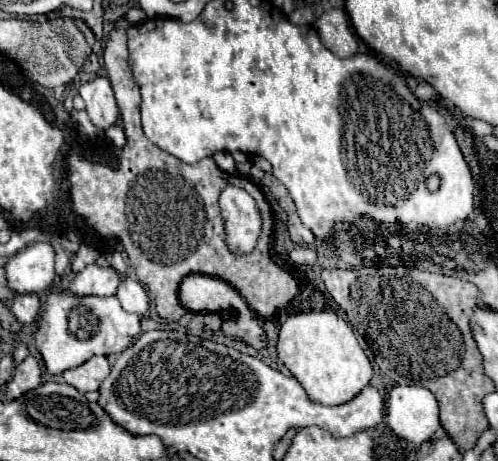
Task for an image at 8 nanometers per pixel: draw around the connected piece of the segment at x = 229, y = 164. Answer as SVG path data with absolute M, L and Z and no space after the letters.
M220 151L216 152L212 157L221 170L228 175L236 175L236 164L230 153Z

